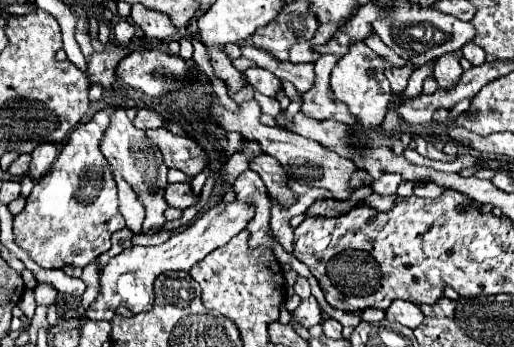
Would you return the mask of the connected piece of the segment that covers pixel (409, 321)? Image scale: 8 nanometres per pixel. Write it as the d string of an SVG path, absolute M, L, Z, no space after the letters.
M396 300L388 310L386 310L386 318L390 322L398 322L404 324L408 328L416 328L422 324L424 314L416 304L410 304L406 300Z

